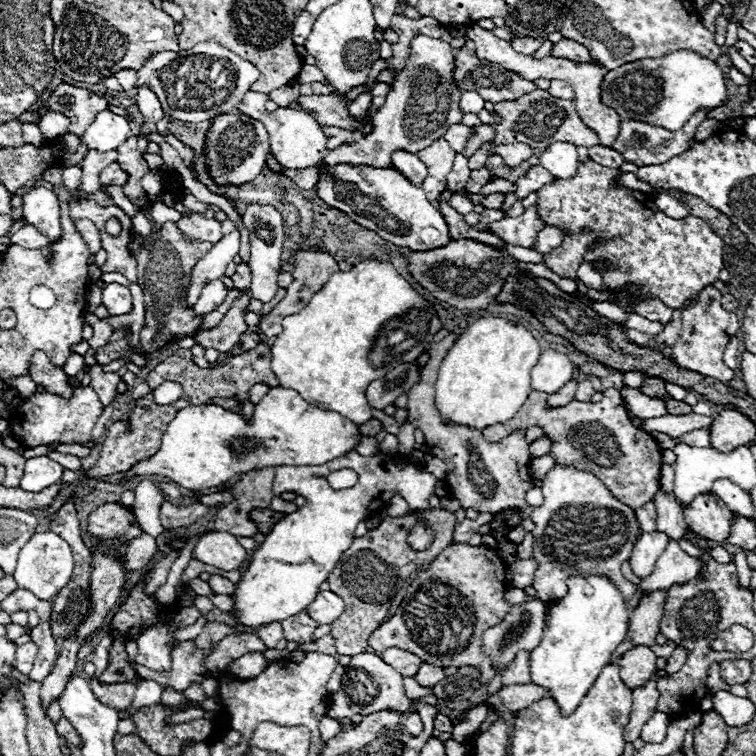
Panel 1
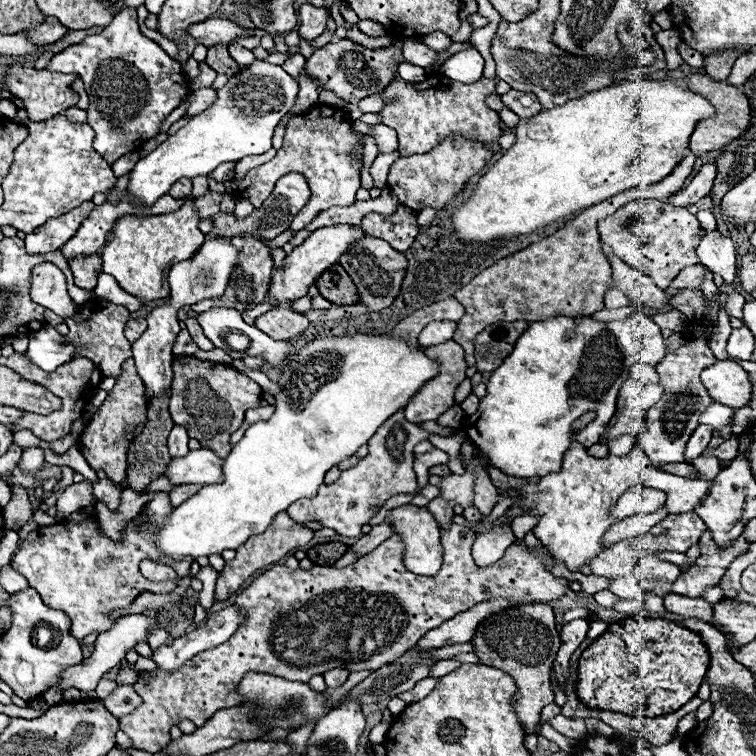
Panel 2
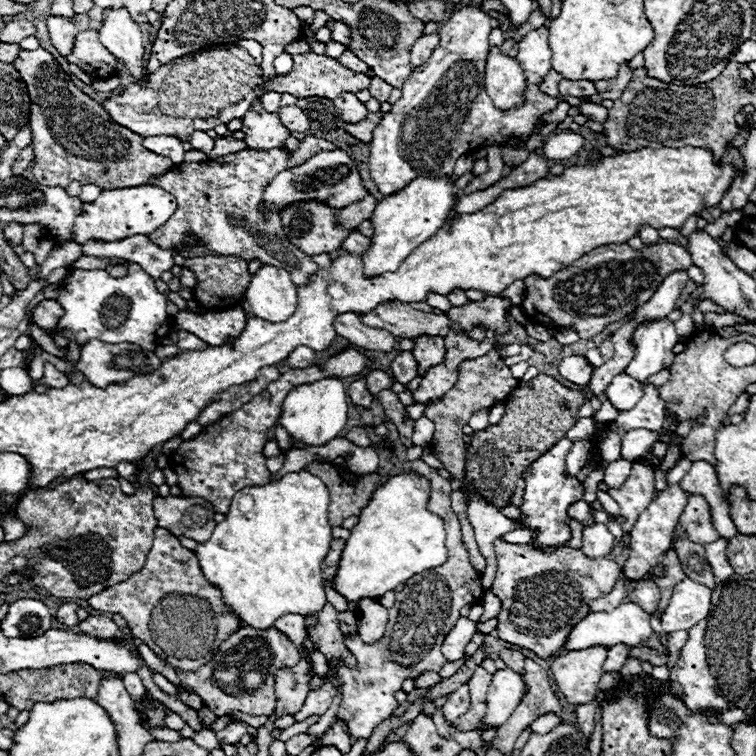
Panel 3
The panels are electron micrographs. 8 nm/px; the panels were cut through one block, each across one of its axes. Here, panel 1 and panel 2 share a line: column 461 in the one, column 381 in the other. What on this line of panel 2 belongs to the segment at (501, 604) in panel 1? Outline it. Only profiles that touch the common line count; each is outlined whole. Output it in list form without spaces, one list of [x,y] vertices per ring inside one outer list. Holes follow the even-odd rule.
[[[452,524],[448,530],[442,530],[442,532],[440,532],[440,538],[442,538],[442,546],[444,546],[444,564],[442,564],[442,572],[438,572],[436,576],[430,576],[430,578],[426,578],[426,576],[416,576],[416,574],[412,574],[412,572],[408,572],[408,570],[404,568],[404,564],[402,564],[402,540],[400,540],[396,534],[390,536],[388,540],[384,540],[384,544],[380,544],[380,546],[378,546],[376,550],[372,550],[368,556],[362,556],[362,558],[356,560],[352,566],[346,566],[346,568],[342,568],[342,570],[328,568],[328,566],[314,566],[314,568],[310,568],[310,570],[302,570],[302,568],[290,570],[290,568],[284,566],[284,564],[282,564],[282,566],[276,564],[274,568],[270,568],[270,570],[266,570],[262,576],[258,576],[258,578],[236,598],[234,608],[238,608],[238,610],[244,612],[244,620],[242,620],[242,624],[238,626],[238,630],[234,632],[234,636],[232,636],[228,642],[224,642],[224,644],[220,644],[220,646],[216,646],[216,648],[210,648],[210,650],[204,650],[204,652],[196,654],[192,660],[188,660],[188,664],[184,664],[184,668],[180,668],[180,670],[176,670],[176,672],[170,672],[170,674],[168,674],[168,672],[156,672],[156,676],[154,676],[148,684],[146,684],[144,680],[138,680],[138,682],[134,684],[134,690],[140,692],[144,704],[142,704],[140,708],[136,708],[136,712],[134,712],[132,716],[122,716],[122,718],[120,718],[120,730],[124,730],[124,732],[128,734],[128,738],[132,740],[132,746],[134,746],[134,748],[156,754],[156,752],[160,752],[160,750],[170,742],[170,728],[176,724],[178,718],[188,718],[188,720],[192,720],[196,726],[202,726],[202,724],[204,724],[206,720],[210,720],[218,710],[238,706],[238,704],[240,704],[240,696],[236,696],[236,684],[238,684],[238,680],[242,680],[244,672],[248,672],[248,670],[272,672],[274,676],[284,676],[286,680],[304,680],[304,682],[308,682],[312,676],[324,674],[324,672],[328,672],[328,670],[332,670],[332,668],[348,668],[348,672],[378,670],[378,668],[382,668],[384,664],[390,664],[392,660],[396,660],[396,658],[400,658],[402,654],[406,654],[406,650],[410,650],[426,632],[438,628],[438,626],[444,624],[446,620],[454,618],[454,616],[460,614],[460,612],[470,610],[472,606],[476,606],[476,604],[480,604],[480,602],[486,602],[486,600],[492,600],[492,598],[506,598],[506,600],[512,600],[512,602],[552,602],[552,600],[562,598],[562,596],[570,590],[570,584],[572,584],[570,580],[566,580],[566,578],[556,578],[556,576],[546,568],[546,562],[550,560],[550,554],[546,552],[544,546],[532,550],[532,548],[528,548],[528,546],[524,546],[524,544],[512,544],[512,546],[506,550],[506,554],[504,554],[504,558],[502,558],[500,562],[496,562],[496,564],[492,564],[492,566],[488,566],[488,568],[480,568],[480,566],[474,564],[472,554],[470,554],[470,548],[472,548],[472,544],[474,544],[474,532],[472,532],[470,528]]]

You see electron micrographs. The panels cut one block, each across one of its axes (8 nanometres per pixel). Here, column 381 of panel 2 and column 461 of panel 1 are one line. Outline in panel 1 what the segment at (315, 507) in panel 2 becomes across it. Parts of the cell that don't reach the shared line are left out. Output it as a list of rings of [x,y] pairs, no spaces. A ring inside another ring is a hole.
[[[448,334],[440,342],[430,344],[430,360],[422,370],[422,382],[416,384],[408,392],[408,418],[414,424],[414,428],[420,428],[426,436],[426,446],[434,456],[444,460],[446,464],[446,482],[450,484],[450,494],[460,500],[462,508],[476,510],[476,512],[490,512],[496,514],[500,510],[512,510],[512,508],[526,508],[524,494],[534,488],[534,478],[530,476],[530,452],[528,444],[524,440],[524,430],[514,432],[512,436],[506,436],[502,442],[490,444],[482,438],[478,430],[470,430],[466,426],[446,426],[434,406],[436,398],[436,378],[438,368],[448,350],[454,346],[456,336]]]

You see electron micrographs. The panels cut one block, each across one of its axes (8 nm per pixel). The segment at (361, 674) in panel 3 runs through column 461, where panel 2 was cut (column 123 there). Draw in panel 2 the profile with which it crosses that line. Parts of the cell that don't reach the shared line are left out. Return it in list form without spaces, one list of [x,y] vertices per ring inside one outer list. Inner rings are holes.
[[[90,516],[80,524],[64,520],[54,526],[36,528],[22,542],[10,566],[28,580],[46,606],[62,610],[72,618],[72,636],[82,640],[92,632],[108,632],[116,624],[110,612],[114,608],[128,608],[142,592],[168,594],[176,588],[174,580],[150,582],[140,574],[140,562],[156,556],[162,558],[164,554],[152,548],[152,534],[138,530],[136,518],[126,524],[122,540],[114,542],[100,530],[100,522]]]

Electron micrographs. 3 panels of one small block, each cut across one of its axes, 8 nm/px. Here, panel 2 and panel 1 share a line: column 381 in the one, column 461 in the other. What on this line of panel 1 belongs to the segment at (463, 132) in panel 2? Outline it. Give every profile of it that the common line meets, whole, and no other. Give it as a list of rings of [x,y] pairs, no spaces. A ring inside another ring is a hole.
[[[416,36],[410,46],[406,68],[394,76],[392,90],[386,96],[386,104],[380,106],[378,112],[372,116],[372,132],[368,136],[356,136],[350,146],[342,144],[336,150],[330,150],[322,158],[322,162],[330,166],[346,162],[370,164],[370,168],[392,168],[394,150],[406,150],[416,154],[422,148],[430,146],[430,142],[442,138],[446,128],[460,122],[464,116],[464,112],[458,108],[460,90],[454,84],[452,68],[454,52],[448,42],[442,42],[440,38]],[[424,96],[432,104],[424,104]]]

